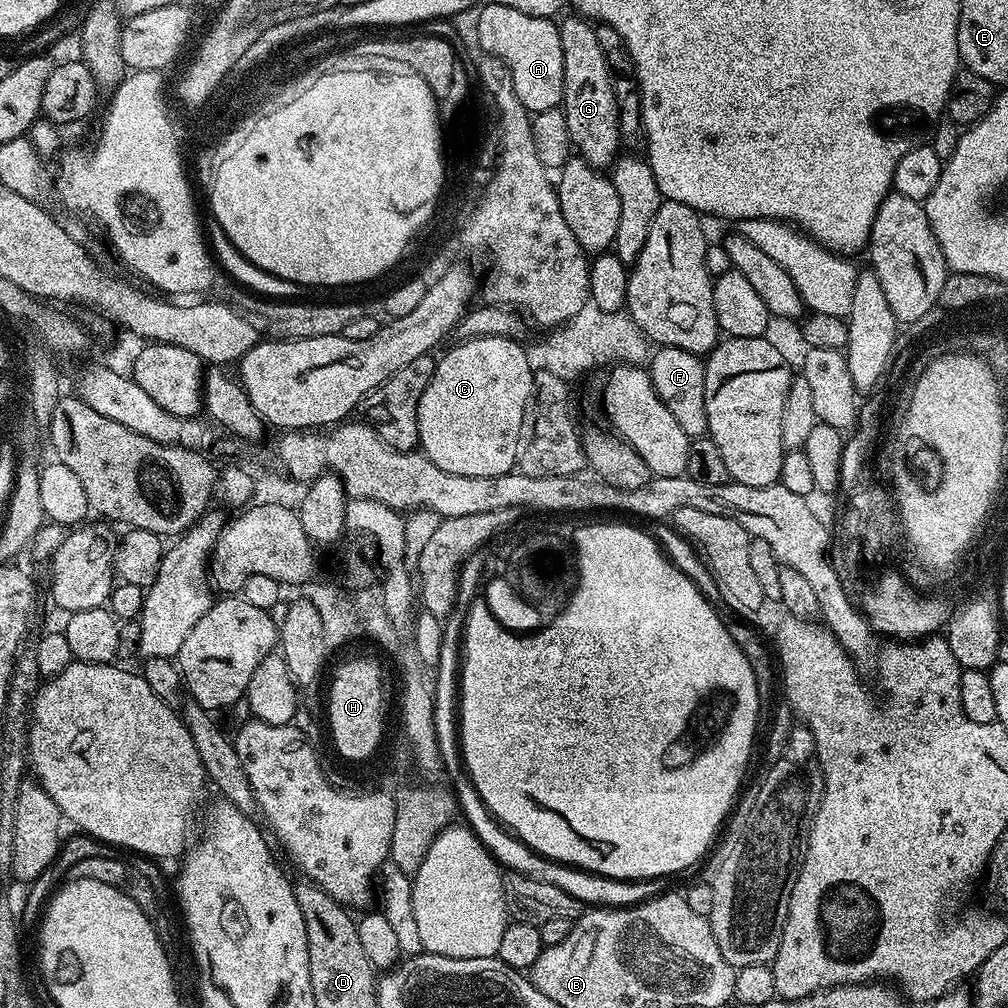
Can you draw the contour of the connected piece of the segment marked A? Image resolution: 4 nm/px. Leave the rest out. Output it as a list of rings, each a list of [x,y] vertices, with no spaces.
[[[498,2],[488,4],[476,16],[474,21],[476,29],[475,43],[480,44],[481,53],[497,56],[510,70],[514,78],[514,90],[526,106],[529,113],[535,114],[542,110],[559,108],[564,103],[564,71],[562,70],[562,38],[555,19],[547,16],[531,16],[522,14],[522,10],[514,10],[514,6],[502,6]]]

